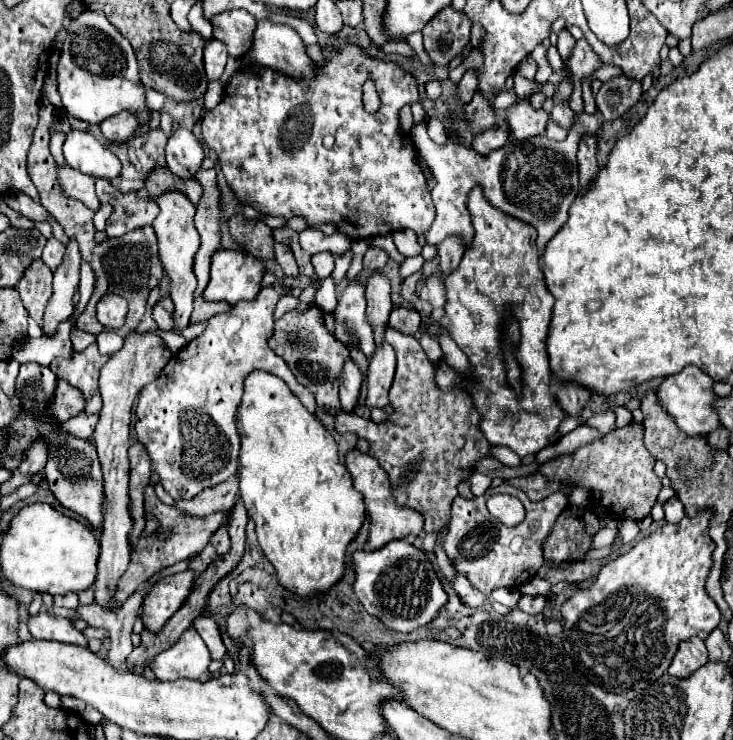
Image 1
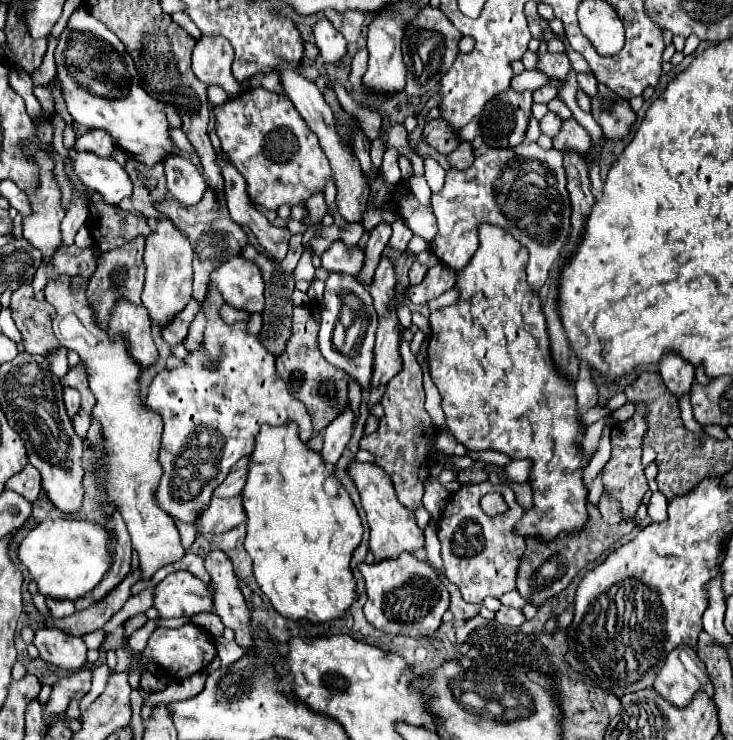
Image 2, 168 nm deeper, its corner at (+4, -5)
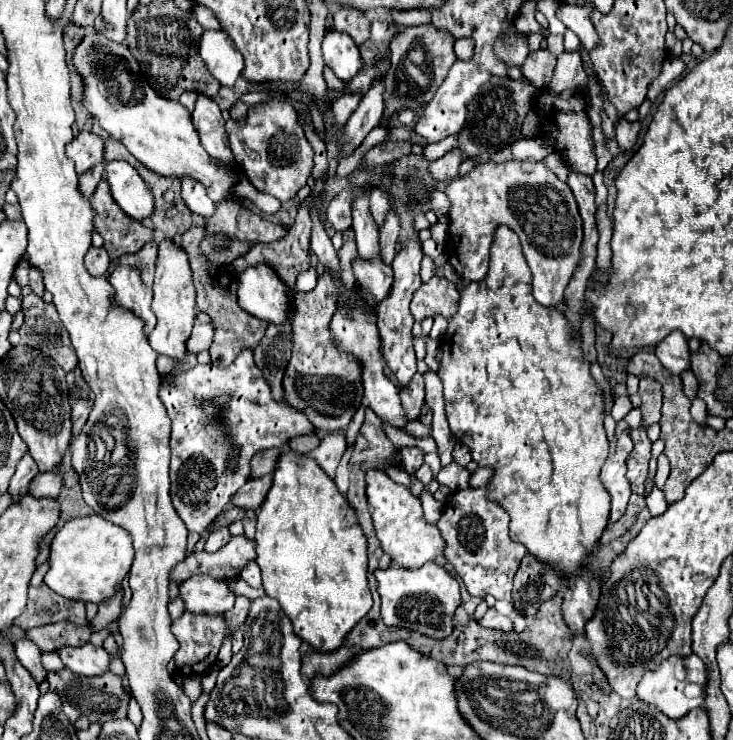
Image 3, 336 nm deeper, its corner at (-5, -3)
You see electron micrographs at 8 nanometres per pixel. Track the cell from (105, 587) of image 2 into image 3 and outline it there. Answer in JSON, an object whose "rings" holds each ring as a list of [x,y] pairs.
{"rings":[[[119,590],[113,598],[99,604],[97,616],[89,622],[93,632],[99,632],[99,630],[107,628],[111,622],[115,622],[119,618],[119,614],[121,614],[121,598],[123,598],[123,590]]]}

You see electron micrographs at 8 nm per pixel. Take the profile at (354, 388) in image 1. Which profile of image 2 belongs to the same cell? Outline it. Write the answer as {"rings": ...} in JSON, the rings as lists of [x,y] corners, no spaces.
{"rings":[[[346,406],[342,414],[336,420],[332,420],[332,424],[328,424],[328,428],[324,430],[322,456],[326,462],[336,464],[336,460],[342,456],[352,434],[352,422],[354,422],[354,412],[350,410],[350,406]]]}

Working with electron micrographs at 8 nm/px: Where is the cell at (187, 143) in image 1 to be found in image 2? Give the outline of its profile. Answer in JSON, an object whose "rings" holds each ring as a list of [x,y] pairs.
{"rings":[[[172,154],[164,162],[166,178],[168,178],[168,192],[182,204],[198,204],[200,196],[206,190],[206,182],[198,170],[198,166],[180,154]]]}

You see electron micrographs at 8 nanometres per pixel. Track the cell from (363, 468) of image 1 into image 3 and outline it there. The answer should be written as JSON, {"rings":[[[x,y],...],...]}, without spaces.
{"rings":[[[369,470],[367,474],[367,498],[373,512],[375,534],[387,554],[393,558],[393,566],[421,568],[425,562],[435,560],[445,550],[445,540],[437,524],[429,524],[423,516],[421,500],[411,494],[407,486],[395,484],[383,470]]]}

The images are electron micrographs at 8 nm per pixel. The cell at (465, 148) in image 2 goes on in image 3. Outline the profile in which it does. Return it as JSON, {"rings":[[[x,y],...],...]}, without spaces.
{"rings":[[[453,148],[443,158],[429,164],[429,174],[435,182],[453,180],[457,170],[459,170],[459,164],[461,164],[461,152],[457,148]]]}

